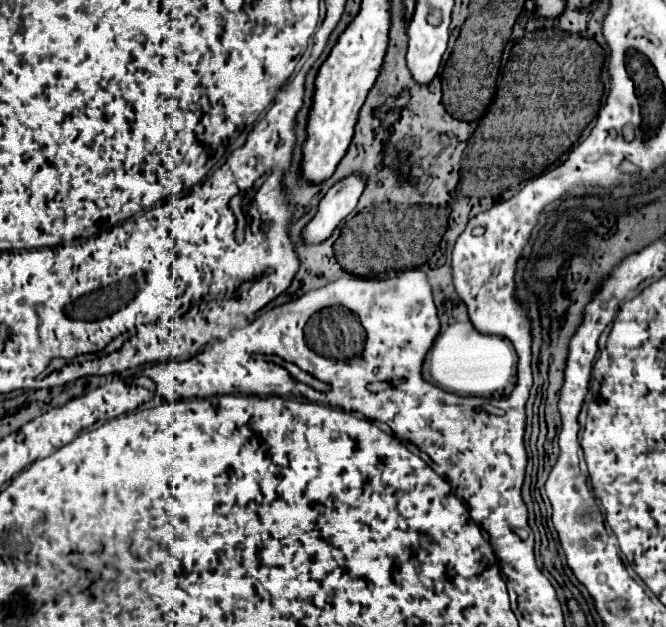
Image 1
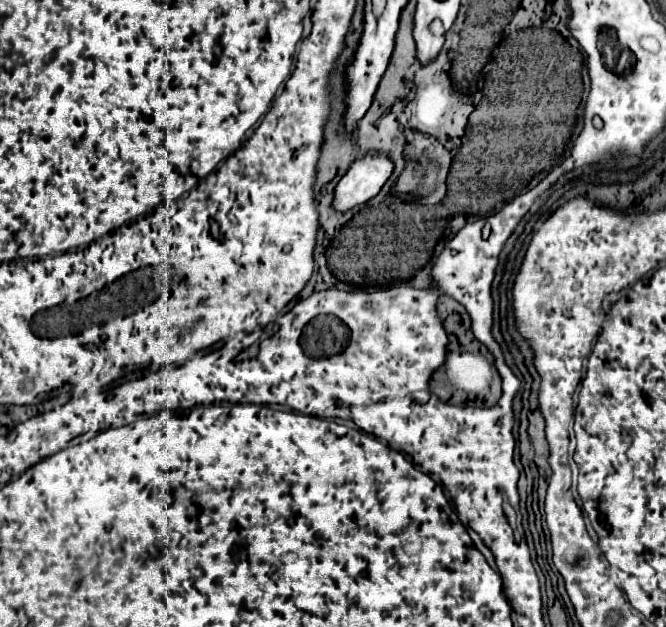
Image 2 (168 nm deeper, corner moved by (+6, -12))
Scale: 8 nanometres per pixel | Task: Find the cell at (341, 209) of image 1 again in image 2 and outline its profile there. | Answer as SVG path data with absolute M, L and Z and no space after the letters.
M369 152L367 156L355 160L347 174L335 188L333 208L347 212L357 204L365 204L379 194L383 184L393 174L393 160L383 152Z

